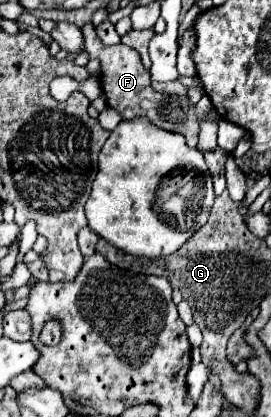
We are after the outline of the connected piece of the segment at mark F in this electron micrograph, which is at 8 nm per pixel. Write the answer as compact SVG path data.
M84 25L82 29L84 33L84 47L88 51L88 55L96 57L102 61L102 91L108 99L108 105L114 107L116 111L120 111L120 115L124 119L134 119L138 115L148 117L156 127L166 129L166 131L174 131L186 137L188 147L196 147L198 145L198 119L196 119L196 111L194 105L188 101L186 95L164 95L158 93L150 87L150 73L148 69L142 65L140 55L136 51L132 51L126 45L114 45L114 47L106 47L102 45L102 41L98 39L96 31L92 29L92 25Z

